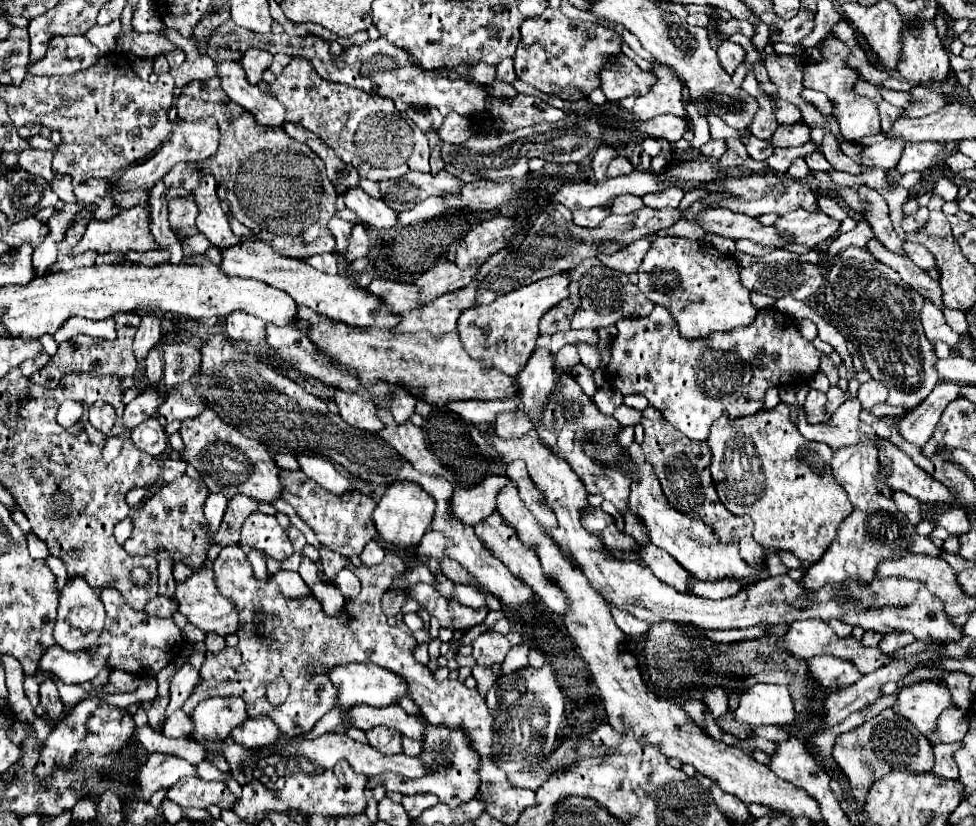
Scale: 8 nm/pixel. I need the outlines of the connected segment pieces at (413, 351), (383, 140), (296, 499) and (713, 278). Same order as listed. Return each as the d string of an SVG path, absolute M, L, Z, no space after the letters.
M307 307L297 309L297 323L301 323L301 327L307 325L307 335L321 353L327 353L333 359L337 359L341 365L353 371L365 385L375 385L377 381L383 381L391 389L393 385L399 387L399 383L409 391L419 391L423 387L425 399L437 405L463 399L505 399L515 397L521 391L515 377L509 377L497 369L485 369L477 361L473 361L473 357L463 349L457 331L445 333L437 339L429 335L429 331L393 333L373 327L359 329L317 315Z
M301 57L291 59L281 75L269 83L269 91L285 105L285 123L295 123L313 131L337 153L337 157L353 165L365 179L385 181L397 179L407 171L431 171L431 149L425 133L407 117L407 113L397 111L389 99L371 97L355 87L321 79Z
M281 471L281 483L285 487L285 501L295 509L295 513L301 517L301 521L305 525L309 525L315 535L319 537L319 541L323 545L327 545L331 551L337 551L345 557L353 557L359 555L363 551L363 547L371 541L371 535L375 531L375 527L369 523L373 521L373 509L375 509L375 501L371 497L365 497L357 491L337 497L331 491L323 489L321 485L317 485L313 479L309 479L303 471Z
M671 235L655 239L639 267L637 287L653 303L667 307L673 313L685 339L701 339L735 327L747 327L757 317L749 291L739 281L737 259L719 253L705 241L689 241Z

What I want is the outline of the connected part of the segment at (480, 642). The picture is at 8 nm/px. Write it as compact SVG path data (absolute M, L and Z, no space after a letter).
M497 633L479 635L471 645L473 645L473 659L481 667L491 667L495 663L503 663L505 655L511 649L509 641Z

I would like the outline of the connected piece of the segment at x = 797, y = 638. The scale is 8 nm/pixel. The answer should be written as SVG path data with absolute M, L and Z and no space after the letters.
M807 619L807 621L795 621L789 625L787 633L783 635L783 641L785 641L785 651L789 655L793 655L795 659L809 659L809 657L815 657L815 655L833 655L833 657L839 657L839 659L847 659L847 661L853 661L853 665L857 665L857 671L861 671L863 675L865 673L871 673L883 665L887 665L891 659L887 655L881 655L881 651L877 647L873 649L867 649L861 645L861 641L855 641L851 635L841 639L833 633L833 629L821 621L821 619Z

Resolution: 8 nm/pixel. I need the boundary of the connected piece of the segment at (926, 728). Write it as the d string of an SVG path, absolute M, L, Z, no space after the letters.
M921 681L903 687L891 709L931 739L931 733L937 729L937 717L951 705L947 687L941 687L937 681Z

